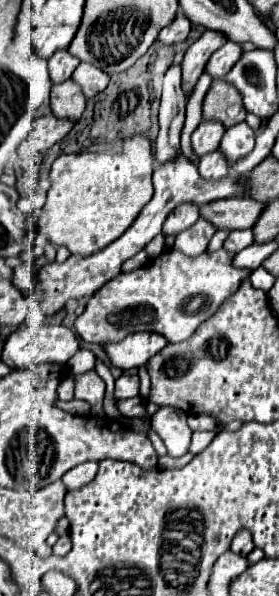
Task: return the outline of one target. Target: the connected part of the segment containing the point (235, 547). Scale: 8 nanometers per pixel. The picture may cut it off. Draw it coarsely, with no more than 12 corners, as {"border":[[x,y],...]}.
{"border":[[238,532],[230,550],[246,556],[254,550],[250,532]]}

